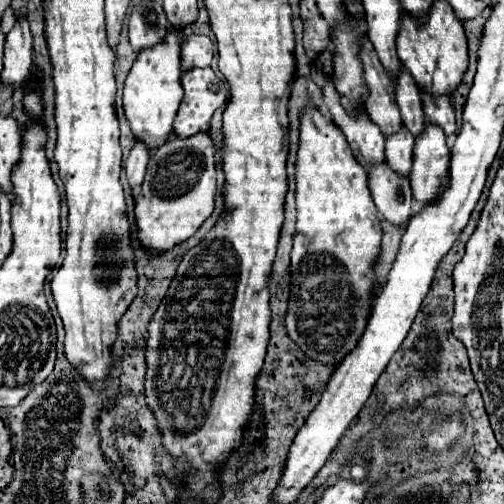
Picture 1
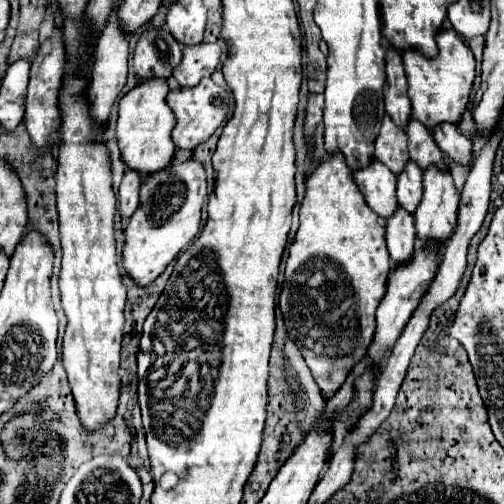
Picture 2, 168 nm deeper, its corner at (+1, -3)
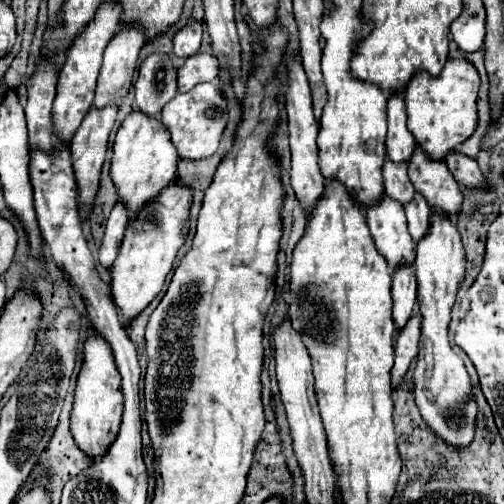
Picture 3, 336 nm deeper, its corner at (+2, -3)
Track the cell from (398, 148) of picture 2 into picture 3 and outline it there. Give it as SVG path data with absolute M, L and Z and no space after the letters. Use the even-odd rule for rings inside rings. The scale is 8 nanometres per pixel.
M386 158L382 166L382 176L384 176L386 194L402 204L408 204L410 198L414 196L414 186L410 184L410 178L408 178L408 164L392 162Z

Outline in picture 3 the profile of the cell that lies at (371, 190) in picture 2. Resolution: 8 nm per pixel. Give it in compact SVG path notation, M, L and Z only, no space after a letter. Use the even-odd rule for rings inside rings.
M380 196L380 200L366 206L366 220L378 252L386 256L392 268L402 262L414 262L416 244L408 234L404 206L398 200L390 200L390 196Z

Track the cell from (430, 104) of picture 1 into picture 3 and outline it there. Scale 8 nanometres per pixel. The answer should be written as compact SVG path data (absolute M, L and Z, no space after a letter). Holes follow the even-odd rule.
M448 152L444 162L448 164L448 170L454 174L454 178L460 182L460 186L484 186L484 178L480 174L480 168L474 158L462 154L462 152Z

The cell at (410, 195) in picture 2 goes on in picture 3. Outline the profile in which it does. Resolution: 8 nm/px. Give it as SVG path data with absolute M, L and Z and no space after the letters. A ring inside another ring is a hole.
M416 192L414 198L404 206L406 210L406 218L408 218L408 232L414 240L422 238L428 230L428 220L430 220L430 206L426 202L426 198Z

